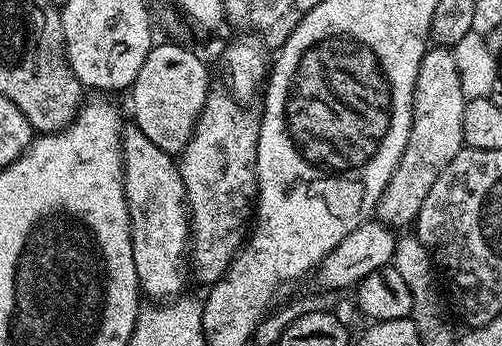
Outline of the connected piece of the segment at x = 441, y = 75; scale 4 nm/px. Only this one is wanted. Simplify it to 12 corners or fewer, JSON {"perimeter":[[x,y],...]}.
{"perimeter":[[453,51],[418,68],[410,138],[375,217],[411,227],[465,149]]}

